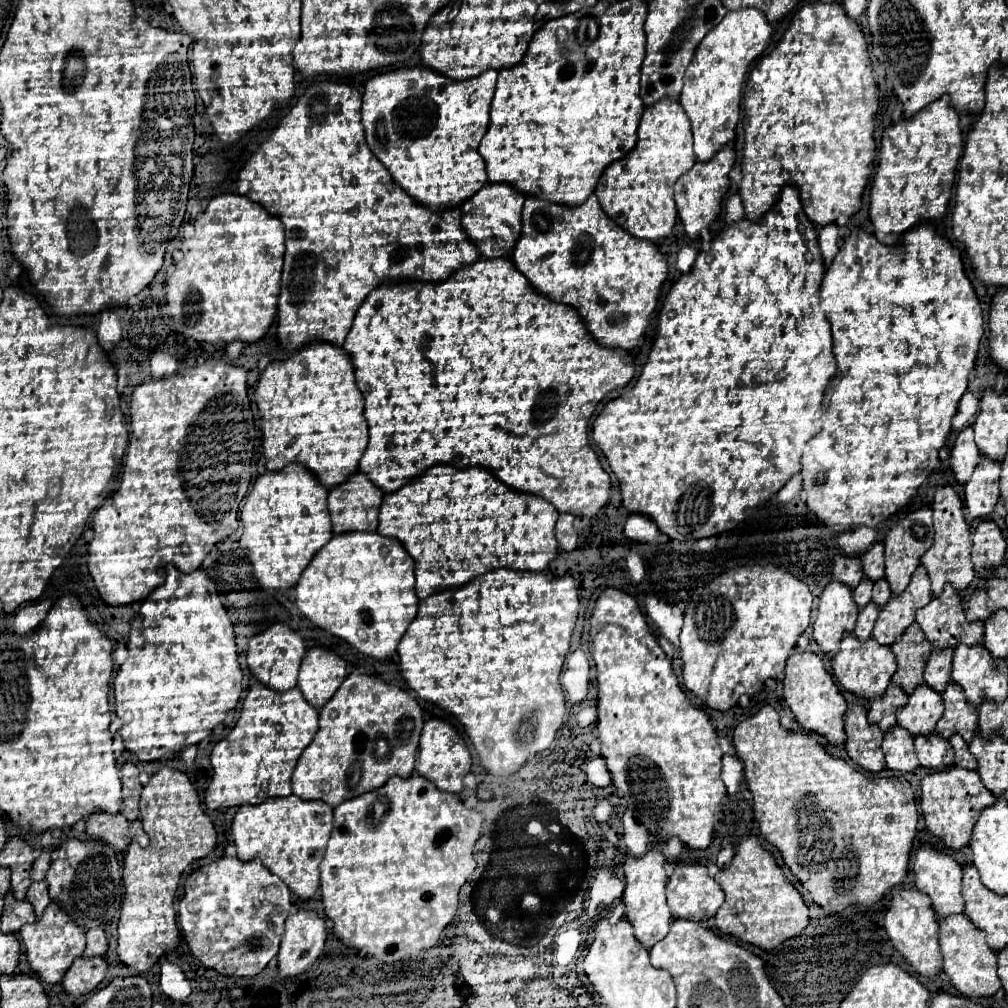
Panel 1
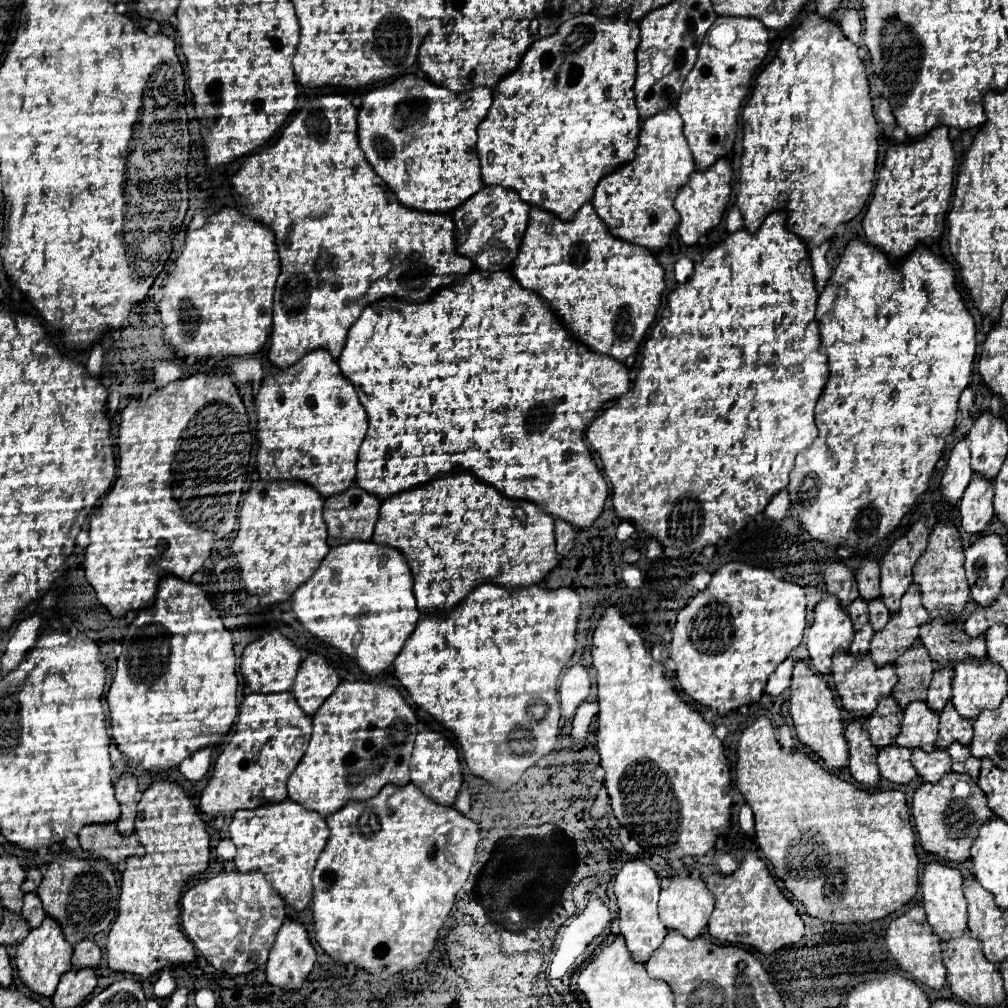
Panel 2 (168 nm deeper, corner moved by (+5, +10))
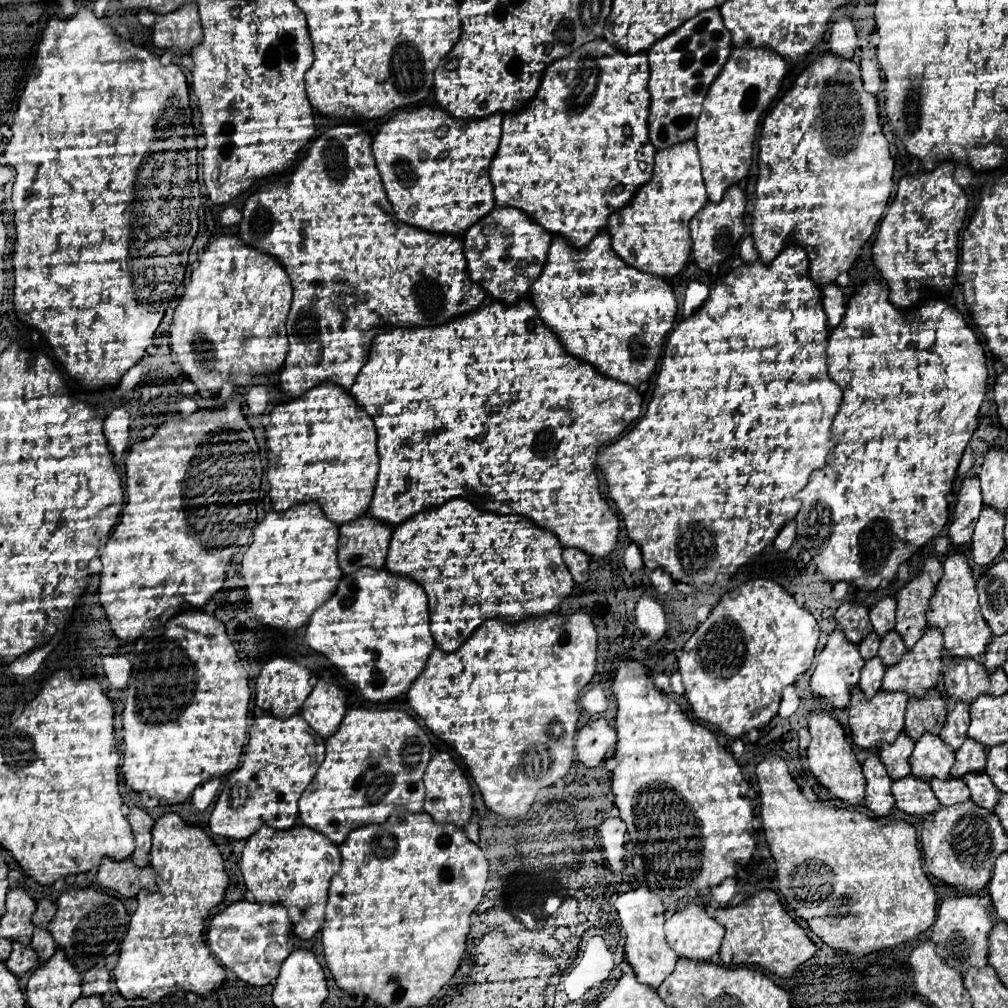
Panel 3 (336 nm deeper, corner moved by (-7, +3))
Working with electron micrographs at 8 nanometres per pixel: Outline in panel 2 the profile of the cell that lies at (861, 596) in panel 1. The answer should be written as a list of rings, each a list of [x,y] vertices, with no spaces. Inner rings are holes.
[[[859,598],[859,600],[851,602],[851,604],[849,604],[845,610],[847,610],[847,614],[851,614],[851,618],[853,618],[853,624],[855,624],[855,630],[859,630],[859,628],[865,624],[865,620],[869,620],[867,602],[865,602],[863,598]]]

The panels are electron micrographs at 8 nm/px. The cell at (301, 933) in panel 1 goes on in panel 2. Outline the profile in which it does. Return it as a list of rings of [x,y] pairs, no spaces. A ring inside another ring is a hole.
[[[285,918],[277,940],[269,952],[267,980],[285,990],[295,990],[301,986],[305,976],[313,970],[315,948],[309,940],[309,932],[303,922]]]

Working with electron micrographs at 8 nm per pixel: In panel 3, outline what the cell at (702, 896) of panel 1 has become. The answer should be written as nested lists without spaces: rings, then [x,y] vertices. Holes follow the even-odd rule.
[[[687,905],[681,913],[669,913],[665,919],[665,935],[677,957],[689,961],[713,961],[719,953],[723,927],[707,915],[701,905]]]

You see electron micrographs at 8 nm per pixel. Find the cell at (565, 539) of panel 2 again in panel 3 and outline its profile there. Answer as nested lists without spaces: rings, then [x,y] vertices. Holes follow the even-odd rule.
[[[563,549],[563,561],[573,575],[575,583],[585,583],[589,579],[589,555],[579,549]]]

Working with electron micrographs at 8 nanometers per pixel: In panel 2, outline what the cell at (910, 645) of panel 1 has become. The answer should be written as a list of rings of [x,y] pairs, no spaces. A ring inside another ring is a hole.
[[[918,639],[910,648],[913,662],[897,662],[897,684],[893,688],[893,698],[899,700],[899,706],[905,708],[913,700],[925,700],[927,688],[933,674],[933,662],[926,648]]]

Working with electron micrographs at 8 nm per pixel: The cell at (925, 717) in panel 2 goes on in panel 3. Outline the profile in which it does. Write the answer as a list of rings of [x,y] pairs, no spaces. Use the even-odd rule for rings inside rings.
[[[923,735],[915,743],[915,751],[911,757],[911,769],[915,777],[925,781],[931,781],[931,777],[949,779],[953,763],[955,753],[937,735]]]

